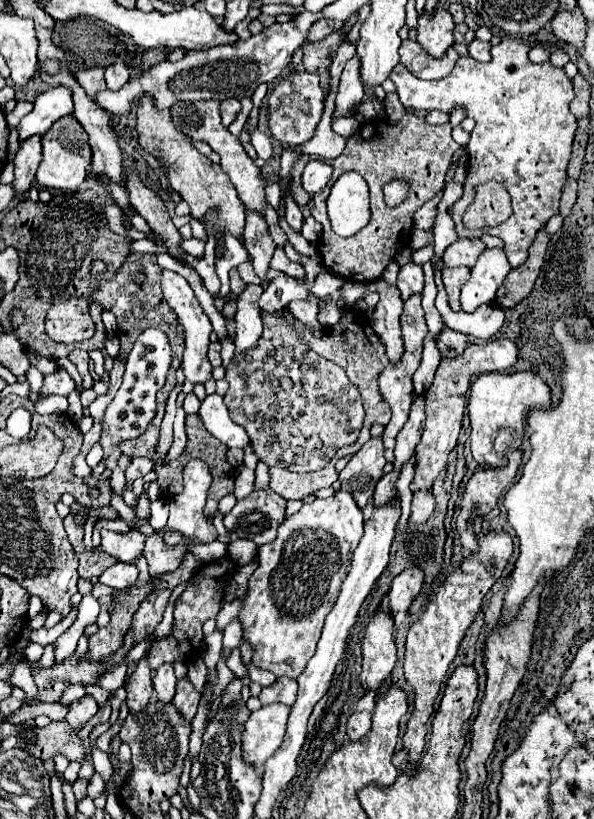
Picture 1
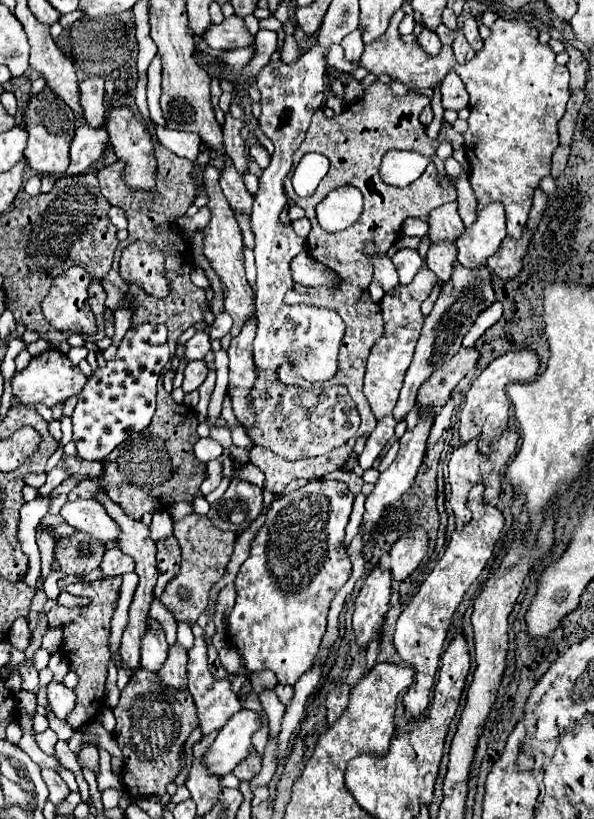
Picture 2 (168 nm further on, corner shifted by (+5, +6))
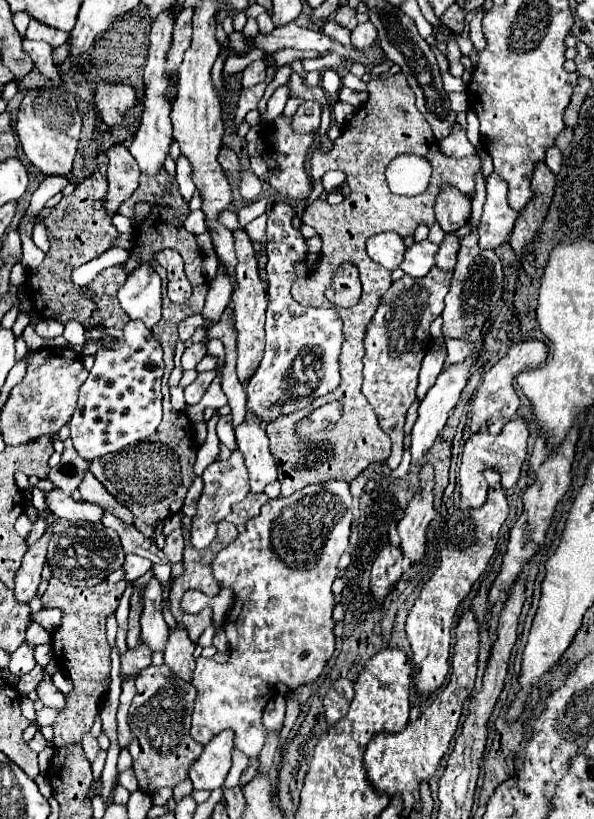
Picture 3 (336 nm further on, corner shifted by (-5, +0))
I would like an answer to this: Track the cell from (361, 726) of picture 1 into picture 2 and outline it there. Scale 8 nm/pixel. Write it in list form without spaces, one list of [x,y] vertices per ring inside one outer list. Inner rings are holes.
[[[348,685],[336,687],[334,691],[328,693],[326,707],[328,707],[328,723],[330,725],[338,721],[338,717],[344,713],[344,709],[348,709],[348,701],[350,701],[350,687]]]

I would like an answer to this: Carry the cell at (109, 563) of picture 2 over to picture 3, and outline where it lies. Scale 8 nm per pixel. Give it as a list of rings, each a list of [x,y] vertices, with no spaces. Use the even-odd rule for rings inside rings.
[[[126,555],[126,561],[124,561],[126,581],[136,581],[144,573],[148,573],[150,569],[152,569],[152,561],[148,561],[144,557],[138,557],[138,555]]]

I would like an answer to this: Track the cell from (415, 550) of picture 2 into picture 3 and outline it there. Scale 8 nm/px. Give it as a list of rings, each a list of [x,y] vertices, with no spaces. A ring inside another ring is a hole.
[[[430,463],[420,469],[420,491],[408,501],[402,519],[398,521],[400,547],[402,553],[418,563],[426,551],[426,527],[436,517],[432,509],[432,489],[434,489],[434,469]]]

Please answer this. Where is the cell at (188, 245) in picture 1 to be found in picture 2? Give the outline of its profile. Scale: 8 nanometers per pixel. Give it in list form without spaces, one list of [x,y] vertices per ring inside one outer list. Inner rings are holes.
[[[111,206],[108,217],[118,230],[127,228],[127,218],[121,208],[117,206]]]

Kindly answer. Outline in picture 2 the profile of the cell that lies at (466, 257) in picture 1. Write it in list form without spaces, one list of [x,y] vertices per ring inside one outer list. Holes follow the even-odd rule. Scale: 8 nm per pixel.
[[[446,203],[430,211],[430,241],[456,241],[464,233],[464,223],[458,215],[458,203]]]

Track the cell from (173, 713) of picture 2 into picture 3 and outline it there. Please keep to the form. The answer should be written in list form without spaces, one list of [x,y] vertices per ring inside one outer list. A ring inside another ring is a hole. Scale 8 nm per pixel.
[[[150,665],[136,679],[136,695],[130,705],[128,723],[134,733],[134,741],[128,745],[128,751],[134,759],[134,773],[140,785],[140,791],[152,795],[162,787],[176,787],[188,777],[188,767],[202,753],[200,743],[190,737],[190,715],[194,709],[194,685],[178,679],[166,665]]]

